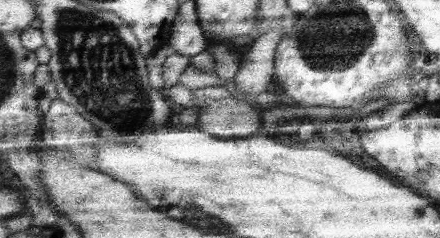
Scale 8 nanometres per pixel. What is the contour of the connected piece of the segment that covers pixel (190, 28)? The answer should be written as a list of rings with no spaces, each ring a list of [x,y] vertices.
[[[184,21],[178,25],[178,29],[170,37],[170,45],[178,55],[184,55],[190,59],[210,51],[210,41],[204,35],[200,23],[190,23],[190,21]]]

